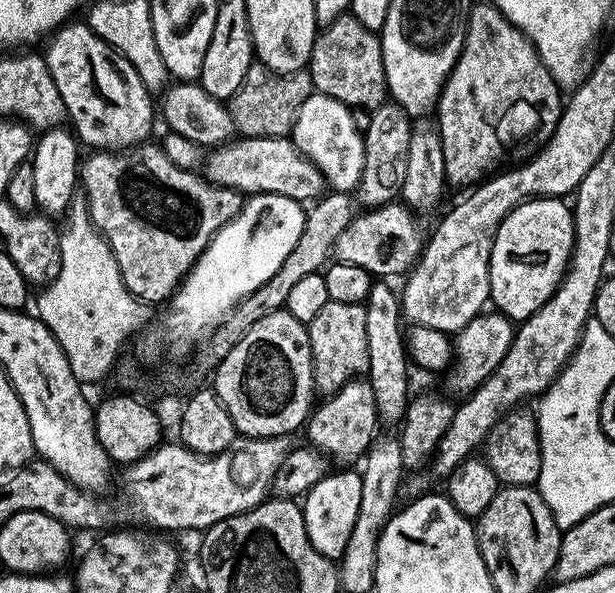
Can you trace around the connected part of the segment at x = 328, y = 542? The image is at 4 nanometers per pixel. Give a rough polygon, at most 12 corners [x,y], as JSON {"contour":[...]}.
{"contour":[[326,473],[300,503],[309,543],[340,560],[355,532],[363,480]]}

